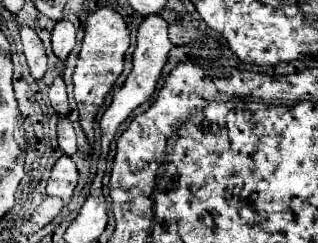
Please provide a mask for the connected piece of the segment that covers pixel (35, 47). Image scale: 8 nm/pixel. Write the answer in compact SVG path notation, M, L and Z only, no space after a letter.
M28 25L20 27L20 37L22 37L22 47L24 47L24 55L30 67L30 73L34 79L40 79L46 73L46 51L44 45L40 41L40 37L36 35L34 29L30 29Z

